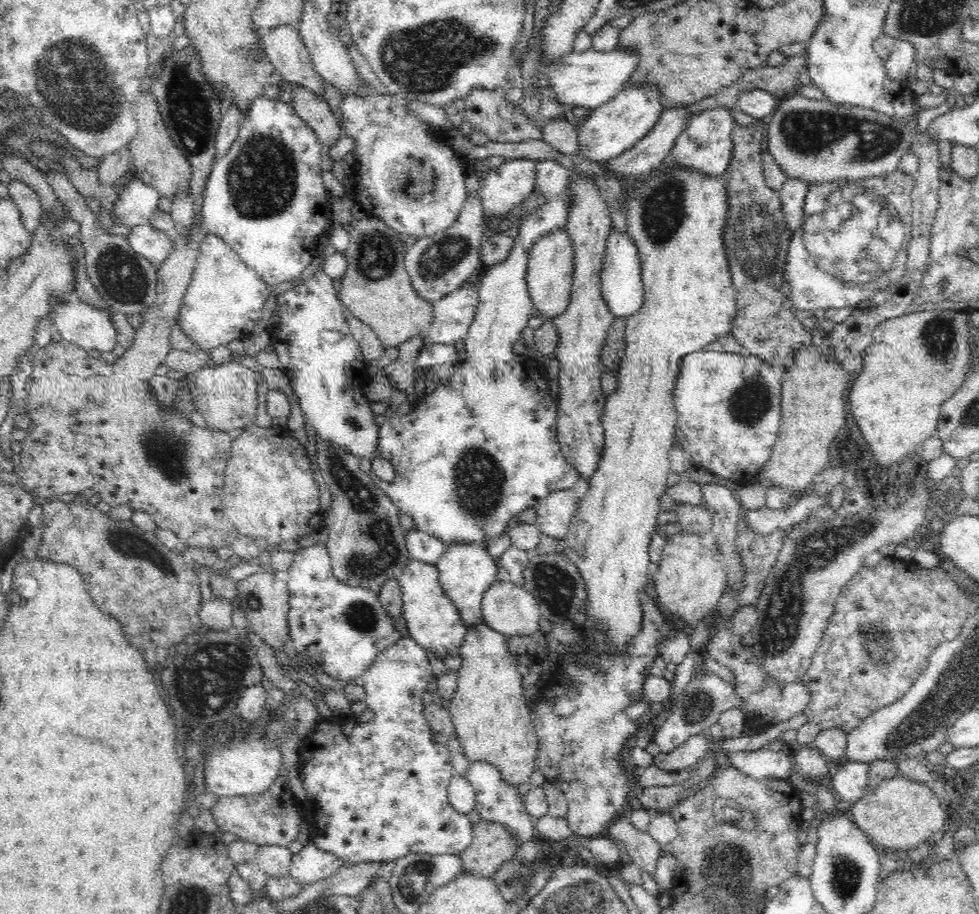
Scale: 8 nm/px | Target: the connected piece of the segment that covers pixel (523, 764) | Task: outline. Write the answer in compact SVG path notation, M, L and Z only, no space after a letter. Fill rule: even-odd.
M478 621L473 627L467 628L466 636L463 638L458 654L462 657L462 665L457 671L456 692L454 692L455 696L452 698L448 709L451 719L453 720L453 725L455 726L457 740L462 743L462 748L464 749L464 753L466 753L466 757L468 757L468 762L486 761L486 763L492 764L492 766L495 766L498 771L500 771L502 779L510 785L518 786L528 781L530 775L534 772L534 756L536 756L536 752L539 750L539 738L536 732L534 732L533 720L531 719L531 714L527 707L528 705L522 697L523 676L520 675L520 672L516 669L518 668L517 657L508 649L507 637L501 632L494 630L490 625L486 625L484 621Z

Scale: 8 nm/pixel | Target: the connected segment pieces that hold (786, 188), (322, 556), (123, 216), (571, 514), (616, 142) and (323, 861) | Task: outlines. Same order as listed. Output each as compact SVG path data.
M790 178L779 190L786 232L793 233L798 227L802 227L806 217L803 210L809 186L807 180Z
M326 542L300 548L285 576L289 589L288 635L293 640L294 648L304 653L305 657L312 656L322 670L336 680L359 680L378 654L406 634L402 623L394 622L388 615L379 596L366 588L349 586L337 580Z
M140 178L130 181L117 193L112 219L128 228L146 224L158 210L160 197L161 194L155 188L148 186Z
M574 489L558 491L535 504L536 525L550 537L562 540L570 532L570 524L577 514L579 499Z
M654 85L624 86L610 102L590 111L588 120L578 131L580 154L594 162L605 163L626 150L634 148L634 144L646 136L660 119L662 107L658 89Z
M309 841L293 856L289 875L302 884L314 884L330 878L342 865L342 859L338 859L332 852L323 851Z

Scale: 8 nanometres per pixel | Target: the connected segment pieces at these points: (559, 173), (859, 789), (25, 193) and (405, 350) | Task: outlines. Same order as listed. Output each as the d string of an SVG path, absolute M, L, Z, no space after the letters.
M542 160L536 163L536 182L534 191L540 191L546 200L556 200L567 192L569 171L554 160Z
M847 761L835 770L831 778L831 788L839 804L849 806L861 799L868 788L867 772L869 763Z
M12 179L6 185L9 188L9 196L20 211L24 227L33 234L34 230L39 227L40 217L43 215L39 196L34 189L22 181Z
M420 335L408 339L398 347L398 358L381 371L394 383L396 389L404 390L408 394L414 392L416 361L422 347L422 337Z

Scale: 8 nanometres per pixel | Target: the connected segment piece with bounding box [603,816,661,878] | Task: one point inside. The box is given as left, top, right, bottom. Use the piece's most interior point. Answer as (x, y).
(640, 848)

